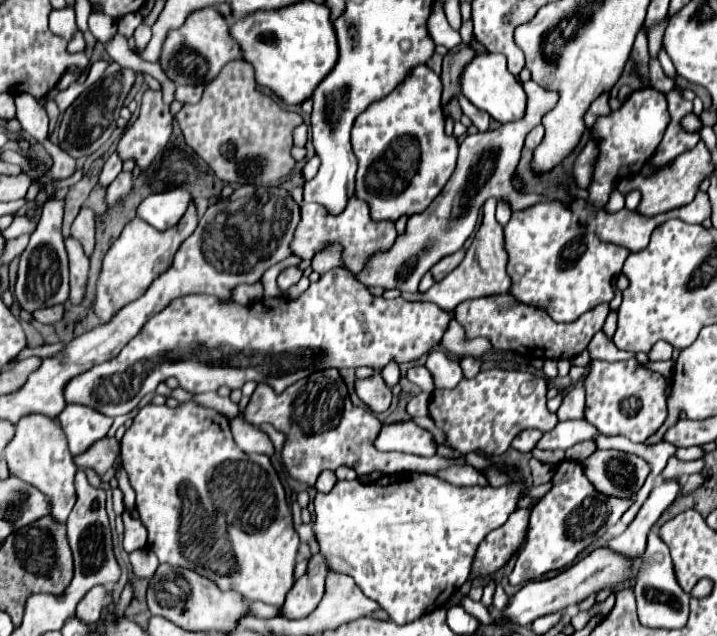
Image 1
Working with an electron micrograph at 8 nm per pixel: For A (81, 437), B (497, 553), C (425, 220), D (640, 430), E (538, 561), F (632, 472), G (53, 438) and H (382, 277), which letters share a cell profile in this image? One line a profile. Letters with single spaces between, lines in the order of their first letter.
A
B
C H
D
E
F
G

